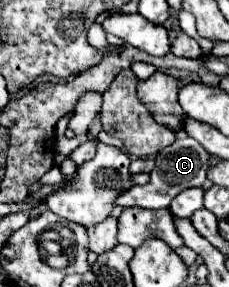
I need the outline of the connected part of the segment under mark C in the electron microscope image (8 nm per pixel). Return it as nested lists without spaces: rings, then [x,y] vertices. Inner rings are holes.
[[[184,137],[184,139],[176,139],[170,147],[162,149],[156,155],[156,167],[150,173],[150,183],[148,185],[134,185],[132,191],[128,191],[128,195],[120,195],[120,199],[116,199],[116,205],[122,207],[146,207],[146,209],[162,209],[162,207],[170,207],[172,199],[190,187],[200,187],[206,181],[206,173],[212,165],[212,157],[208,157],[206,149],[196,143],[196,139],[192,137]]]

